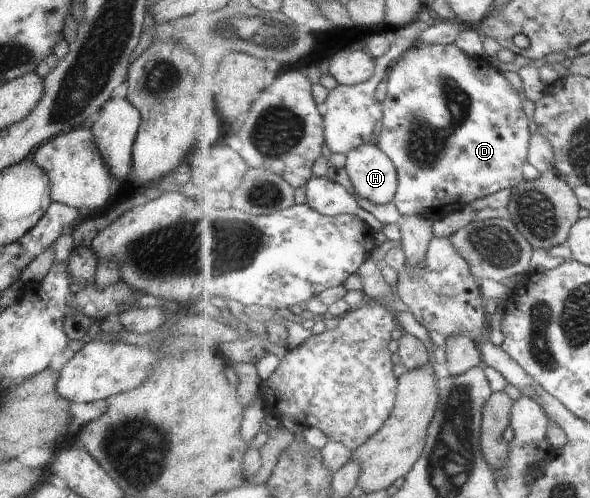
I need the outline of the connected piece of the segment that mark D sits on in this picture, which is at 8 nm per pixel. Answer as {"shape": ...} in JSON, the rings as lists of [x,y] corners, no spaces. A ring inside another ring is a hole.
{"shape":[[[419,42],[419,44],[412,44],[396,63],[392,63],[386,80],[388,82],[388,96],[383,102],[383,118],[377,146],[391,158],[398,171],[399,190],[394,204],[401,217],[421,216],[437,221],[447,218],[447,214],[455,214],[457,210],[467,210],[467,206],[473,206],[475,202],[479,202],[479,198],[487,198],[487,196],[503,189],[512,190],[522,184],[524,181],[523,164],[530,161],[528,154],[530,153],[529,144],[531,144],[532,135],[531,130],[529,130],[529,118],[523,112],[521,96],[515,92],[502,72],[491,66],[489,58],[476,59],[471,57],[465,54],[455,43],[425,44],[425,42]]]}

